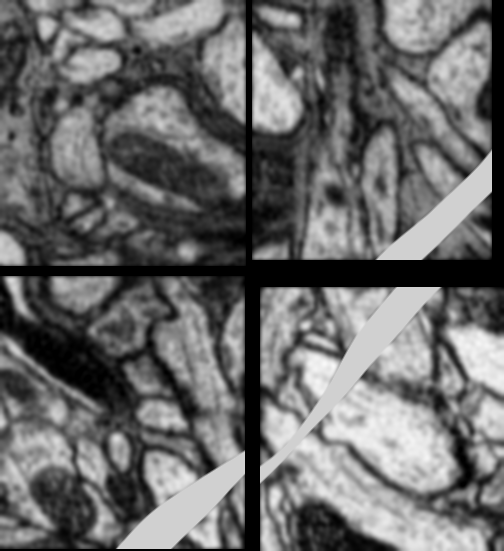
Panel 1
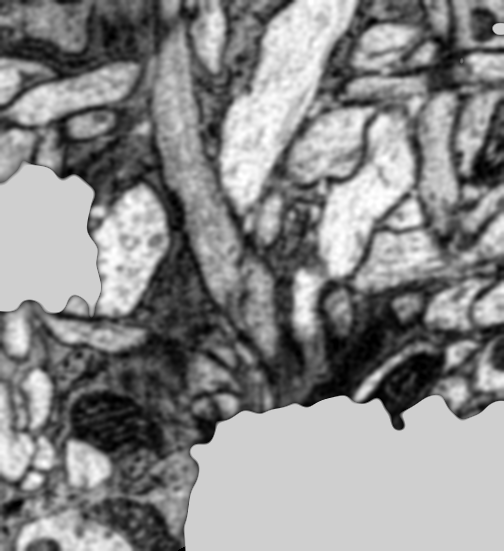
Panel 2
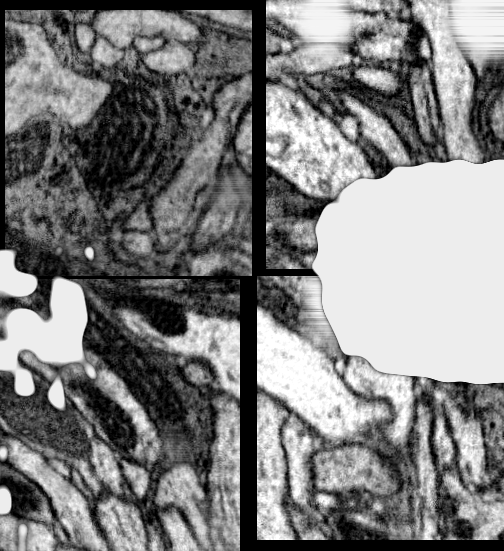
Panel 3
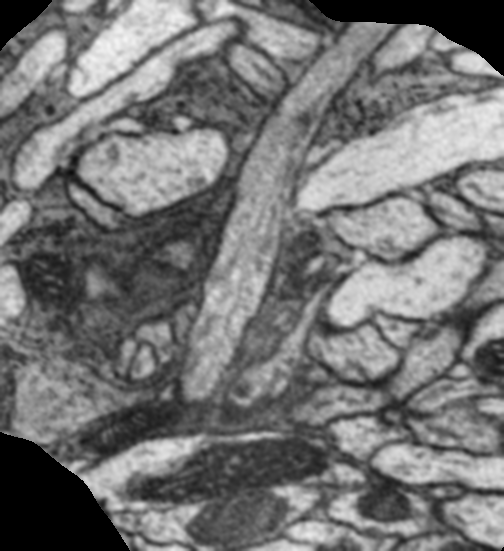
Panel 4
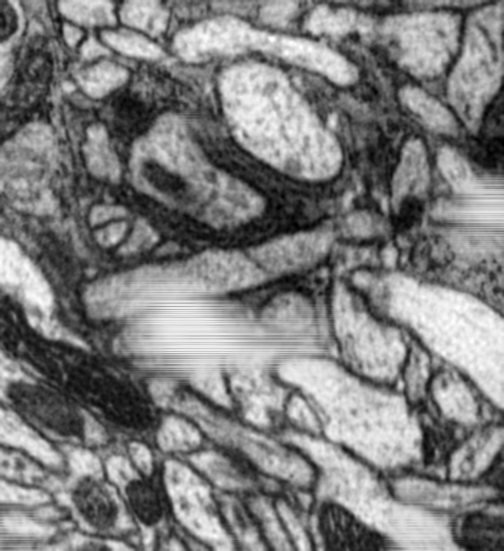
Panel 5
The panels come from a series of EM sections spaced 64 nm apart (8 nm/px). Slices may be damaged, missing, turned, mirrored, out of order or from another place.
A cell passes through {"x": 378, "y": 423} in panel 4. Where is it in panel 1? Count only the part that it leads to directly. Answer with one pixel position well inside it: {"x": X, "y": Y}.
{"x": 158, "y": 415}

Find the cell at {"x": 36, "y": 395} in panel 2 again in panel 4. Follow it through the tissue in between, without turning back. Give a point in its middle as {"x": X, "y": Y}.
{"x": 17, "y": 213}

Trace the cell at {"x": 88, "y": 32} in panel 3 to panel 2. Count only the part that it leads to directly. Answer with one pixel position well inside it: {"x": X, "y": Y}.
{"x": 33, "y": 480}

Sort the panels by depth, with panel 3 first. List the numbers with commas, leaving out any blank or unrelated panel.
3, 2, 4, 5, 1

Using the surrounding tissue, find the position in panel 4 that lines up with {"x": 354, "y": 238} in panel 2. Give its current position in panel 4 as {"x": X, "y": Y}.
{"x": 352, "y": 317}

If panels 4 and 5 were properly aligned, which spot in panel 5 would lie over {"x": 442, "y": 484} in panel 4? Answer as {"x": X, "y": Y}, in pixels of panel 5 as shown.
{"x": 194, "y": 539}

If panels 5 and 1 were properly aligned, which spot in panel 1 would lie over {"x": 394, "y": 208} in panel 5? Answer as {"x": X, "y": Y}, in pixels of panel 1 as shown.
{"x": 366, "y": 185}

